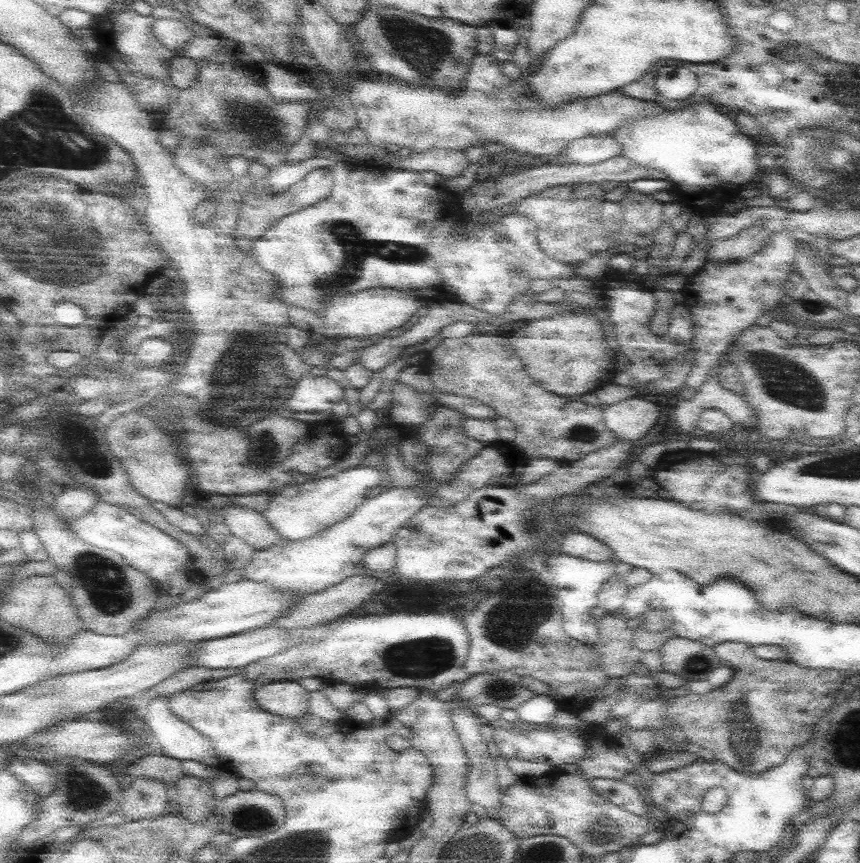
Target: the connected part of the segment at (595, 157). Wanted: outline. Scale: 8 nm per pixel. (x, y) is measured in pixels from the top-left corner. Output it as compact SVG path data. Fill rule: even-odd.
M612 134L574 139L563 153L572 163L594 164L621 154L621 142Z

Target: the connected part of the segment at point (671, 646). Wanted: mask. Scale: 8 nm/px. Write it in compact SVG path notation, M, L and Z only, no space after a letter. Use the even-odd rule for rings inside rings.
M676 637L670 639L662 645L660 654L662 671L681 676L687 682L705 680L714 671L714 668L720 664L720 660L714 654L712 647L689 638Z

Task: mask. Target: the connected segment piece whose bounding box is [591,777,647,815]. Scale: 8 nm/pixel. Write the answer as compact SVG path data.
M602 777L593 779L591 784L593 784L595 792L599 792L612 804L623 807L636 815L647 815L647 806L644 805L638 787L626 784L622 779L614 780Z

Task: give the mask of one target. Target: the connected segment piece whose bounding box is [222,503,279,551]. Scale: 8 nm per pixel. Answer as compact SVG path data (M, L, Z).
M230 503L223 508L231 534L247 542L255 551L279 542L279 534L266 515L246 506Z

